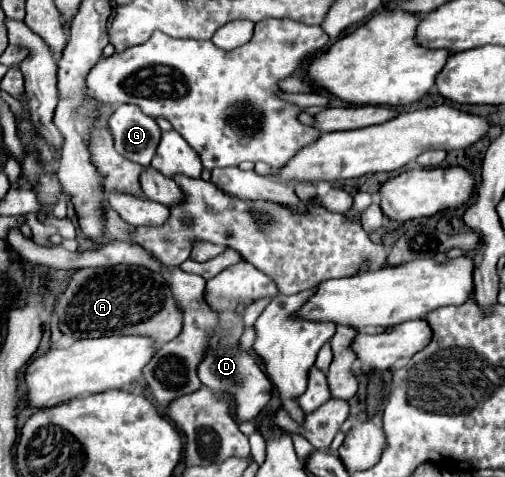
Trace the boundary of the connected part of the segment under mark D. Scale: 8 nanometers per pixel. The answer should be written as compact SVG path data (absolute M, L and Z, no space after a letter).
M236 263L228 269L224 269L220 275L210 279L204 289L204 301L212 311L218 313L218 325L208 341L208 349L204 353L204 359L198 365L198 377L212 393L228 393L236 401L236 419L238 421L254 421L268 405L272 397L272 381L258 365L256 357L240 349L240 337L244 333L244 321L240 309L248 307L250 303L262 299L262 297L274 297L278 295L276 285L272 285L272 279L264 275L262 271L256 271L250 263Z

